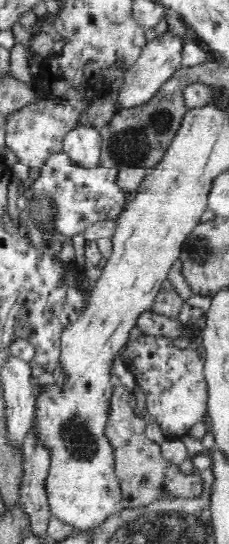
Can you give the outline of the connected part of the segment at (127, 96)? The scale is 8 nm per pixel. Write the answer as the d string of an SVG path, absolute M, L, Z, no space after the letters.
M169 29L146 43L140 58L126 74L124 89L121 98L118 99L118 108L130 108L138 104L146 104L154 93L158 92L162 84L176 73L182 66L182 52L184 46L190 41L188 34L174 34Z

